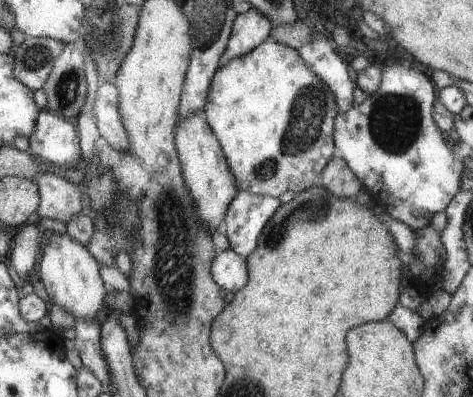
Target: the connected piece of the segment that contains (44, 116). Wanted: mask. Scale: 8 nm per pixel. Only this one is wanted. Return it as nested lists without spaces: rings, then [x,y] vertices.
[[[42,108],[28,136],[28,147],[41,161],[75,170],[80,161],[77,127],[72,121]]]

